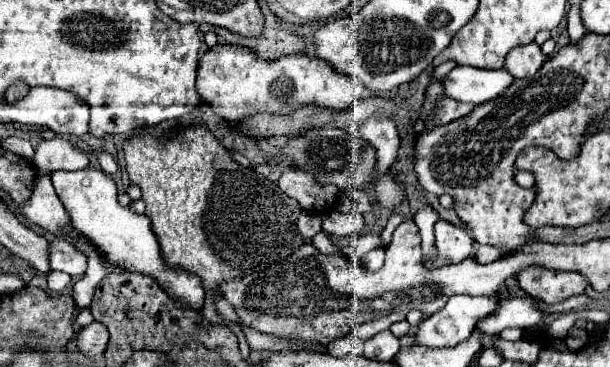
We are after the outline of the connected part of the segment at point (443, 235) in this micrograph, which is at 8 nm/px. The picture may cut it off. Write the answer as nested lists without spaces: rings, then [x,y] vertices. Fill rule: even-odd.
[[[447,221],[435,225],[435,257],[423,257],[423,267],[437,269],[445,263],[459,263],[473,253],[475,241],[469,239],[469,233],[461,227],[455,227]]]

